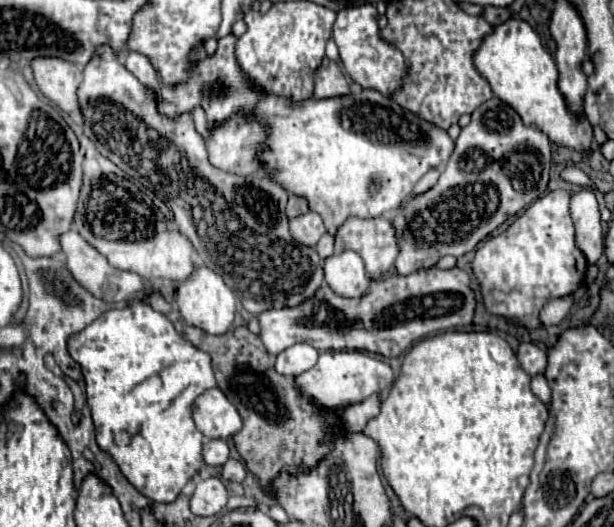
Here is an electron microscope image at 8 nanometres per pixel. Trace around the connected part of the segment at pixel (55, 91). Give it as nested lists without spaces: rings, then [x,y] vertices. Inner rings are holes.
[[[37,58],[37,62],[31,62],[31,68],[45,98],[67,114],[71,114],[71,110],[79,110],[77,88],[83,82],[83,72],[77,66],[61,62],[61,58]]]

